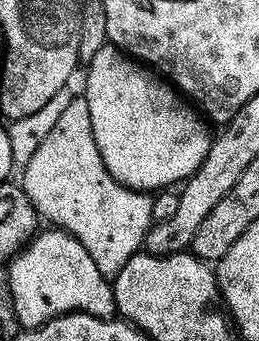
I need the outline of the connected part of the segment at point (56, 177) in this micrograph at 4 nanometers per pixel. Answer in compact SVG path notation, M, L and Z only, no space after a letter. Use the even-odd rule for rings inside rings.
M74 97L56 120L52 131L40 142L32 159L26 163L20 186L28 193L35 211L43 220L51 219L55 228L68 231L75 235L88 249L92 261L96 261L96 269L107 277L113 277L124 269L124 265L133 255L137 255L146 242L146 232L152 226L154 203L144 191L133 191L130 187L116 182L108 173L104 161L100 157L100 149L96 149L96 141L92 137L92 121L88 117L88 105L85 98Z

